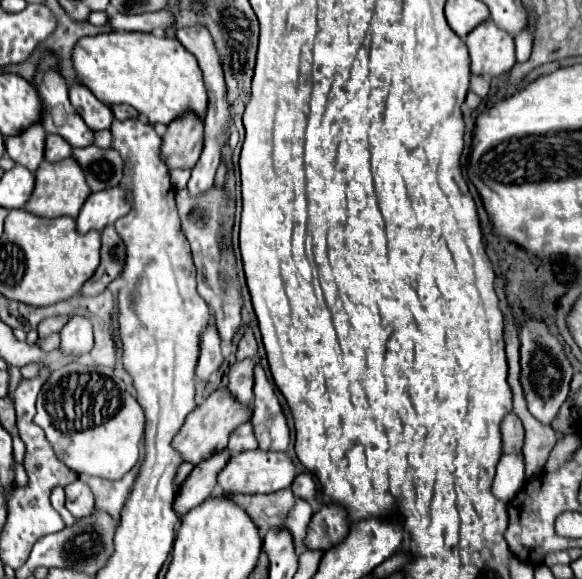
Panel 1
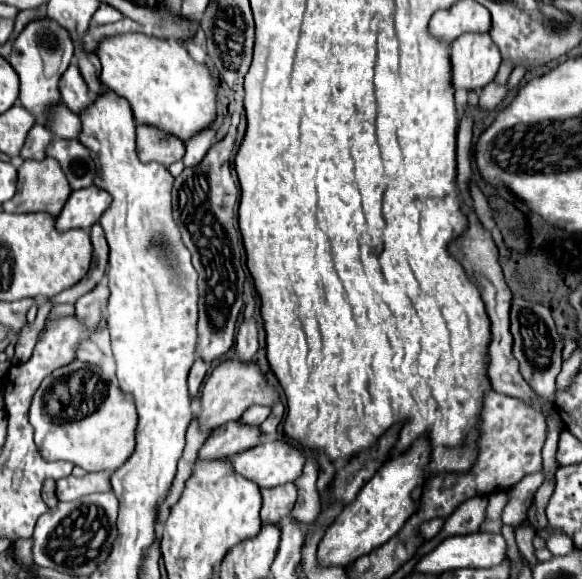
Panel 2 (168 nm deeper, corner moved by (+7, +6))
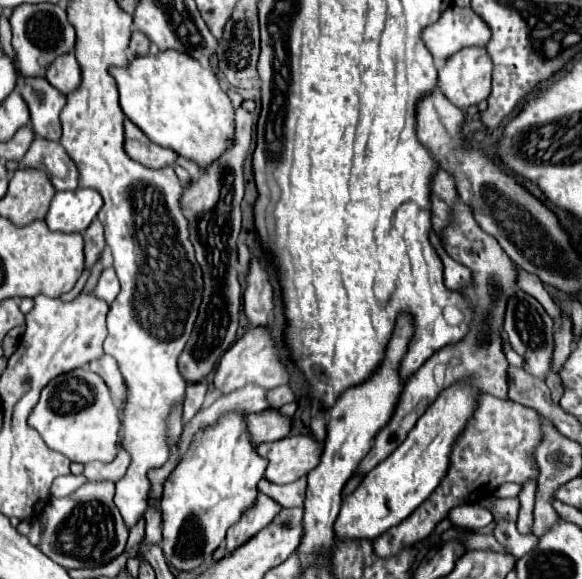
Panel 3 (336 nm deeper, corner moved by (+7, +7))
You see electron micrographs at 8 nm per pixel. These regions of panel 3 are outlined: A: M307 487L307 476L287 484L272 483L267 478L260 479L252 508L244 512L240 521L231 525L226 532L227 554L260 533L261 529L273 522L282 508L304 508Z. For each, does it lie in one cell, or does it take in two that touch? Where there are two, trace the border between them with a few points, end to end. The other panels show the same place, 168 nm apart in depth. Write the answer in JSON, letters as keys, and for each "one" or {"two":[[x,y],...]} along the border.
{"A":{"two":[[258,492],[270,496],[281,508]]}}

